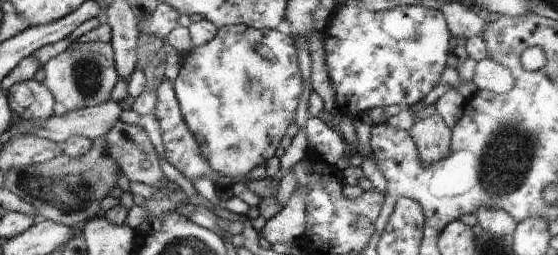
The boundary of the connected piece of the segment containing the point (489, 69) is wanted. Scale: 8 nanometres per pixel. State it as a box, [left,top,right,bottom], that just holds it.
[472,58,514,94]

